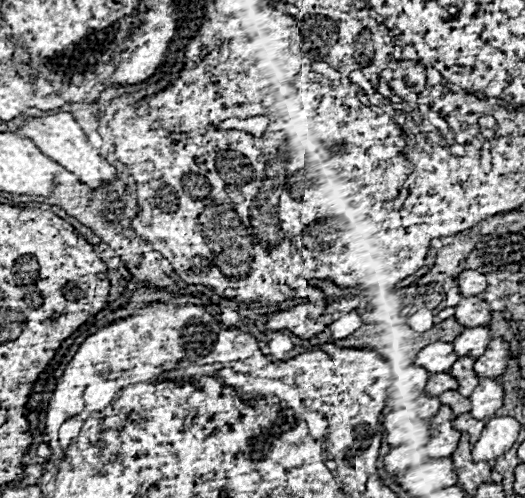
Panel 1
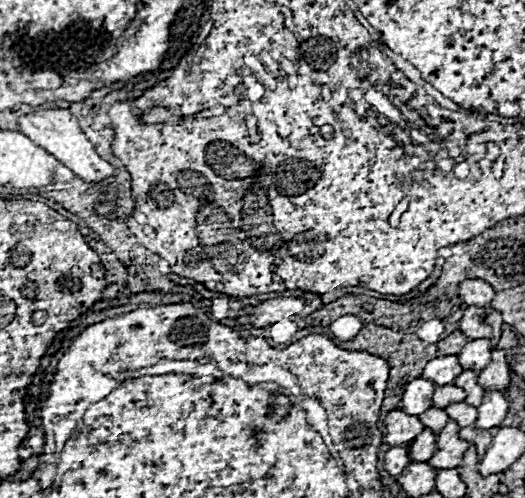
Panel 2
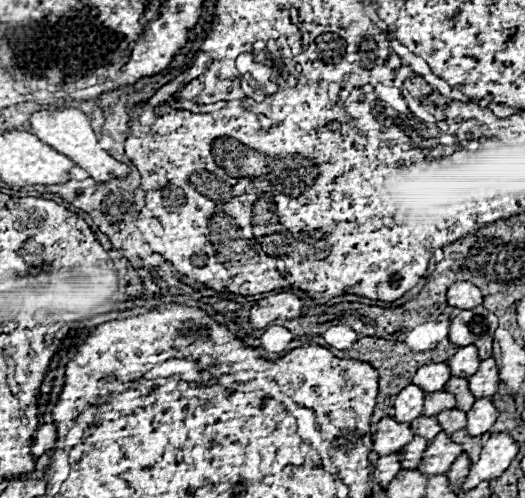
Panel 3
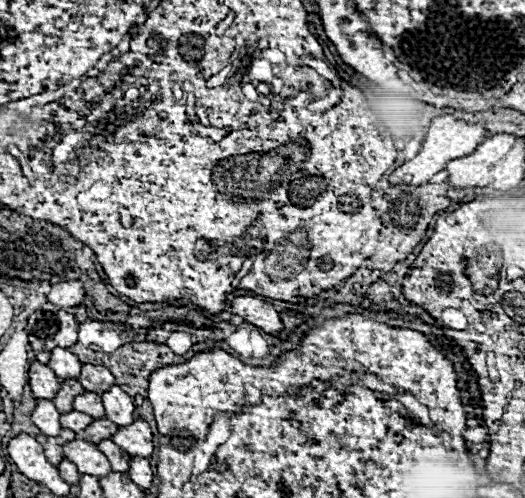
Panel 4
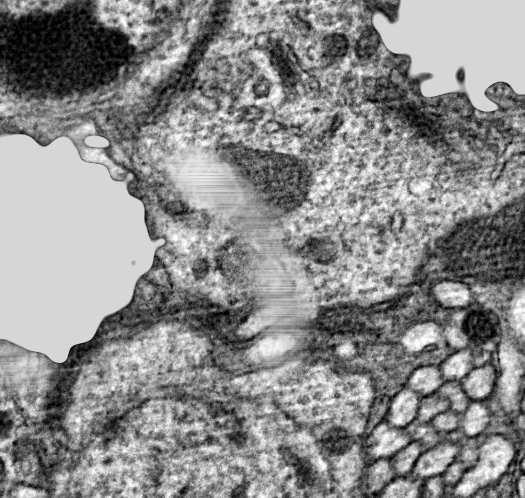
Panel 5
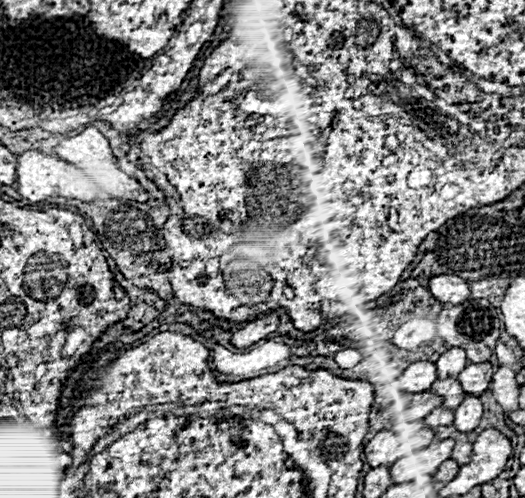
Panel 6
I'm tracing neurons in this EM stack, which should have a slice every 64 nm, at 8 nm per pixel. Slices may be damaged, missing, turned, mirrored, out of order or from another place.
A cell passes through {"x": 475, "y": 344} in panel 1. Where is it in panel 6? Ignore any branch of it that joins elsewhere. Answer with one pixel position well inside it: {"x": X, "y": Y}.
{"x": 454, "y": 359}

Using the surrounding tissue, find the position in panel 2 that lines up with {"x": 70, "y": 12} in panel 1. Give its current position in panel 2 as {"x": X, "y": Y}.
{"x": 61, "y": 2}

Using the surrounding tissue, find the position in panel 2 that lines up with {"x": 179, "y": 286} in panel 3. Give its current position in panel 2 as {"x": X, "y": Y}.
{"x": 173, "y": 291}

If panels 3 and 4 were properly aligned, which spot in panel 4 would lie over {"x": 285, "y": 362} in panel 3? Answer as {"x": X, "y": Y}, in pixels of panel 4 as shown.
{"x": 239, "y": 362}

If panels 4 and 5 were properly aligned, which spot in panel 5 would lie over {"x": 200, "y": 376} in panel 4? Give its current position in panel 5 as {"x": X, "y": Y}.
{"x": 324, "y": 376}

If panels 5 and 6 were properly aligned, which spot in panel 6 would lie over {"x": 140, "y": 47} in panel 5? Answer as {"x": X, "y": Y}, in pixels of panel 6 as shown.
{"x": 142, "y": 53}

